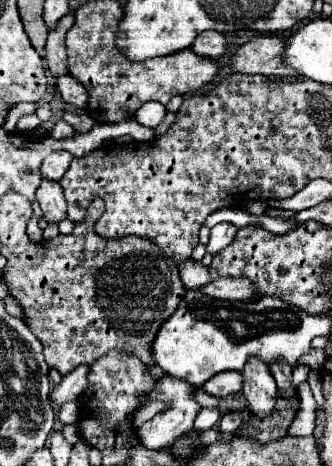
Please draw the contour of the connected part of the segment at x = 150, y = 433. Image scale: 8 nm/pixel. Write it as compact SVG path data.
M166 376L166 378L160 378L160 380L158 380L156 390L148 396L148 400L146 400L146 402L162 400L162 402L172 404L172 408L170 408L170 410L166 410L166 412L156 414L150 422L146 422L144 426L140 426L140 428L138 428L138 436L140 436L142 446L146 446L148 450L160 450L160 448L170 446L174 440L182 438L184 434L188 434L188 432L192 430L194 418L196 418L196 414L200 412L200 406L198 406L198 402L194 400L192 390L194 390L194 388L192 388L188 382L178 380L178 378L172 378L172 376Z

